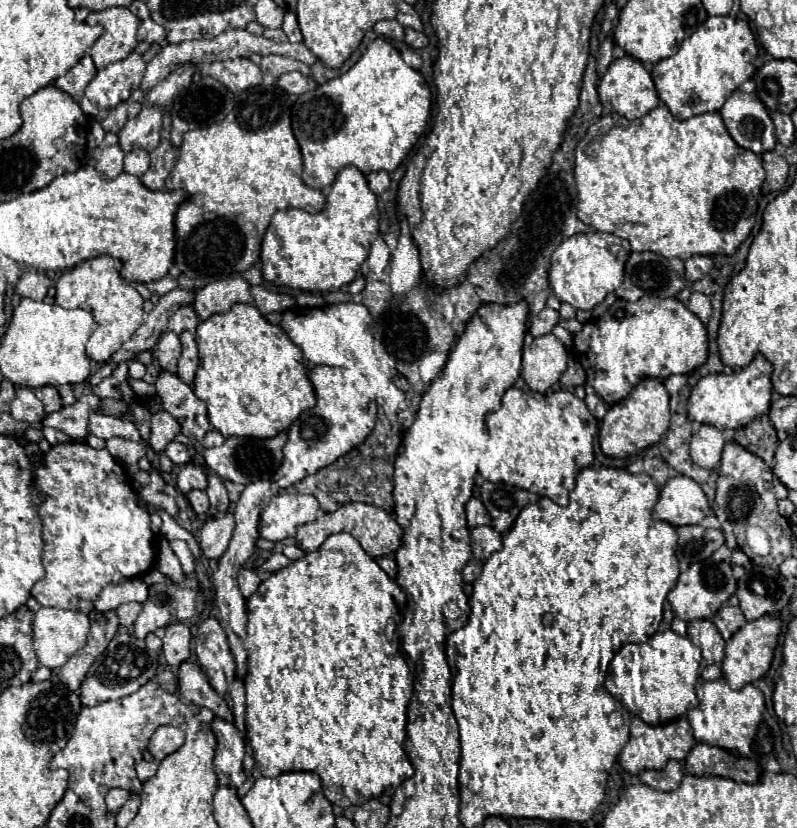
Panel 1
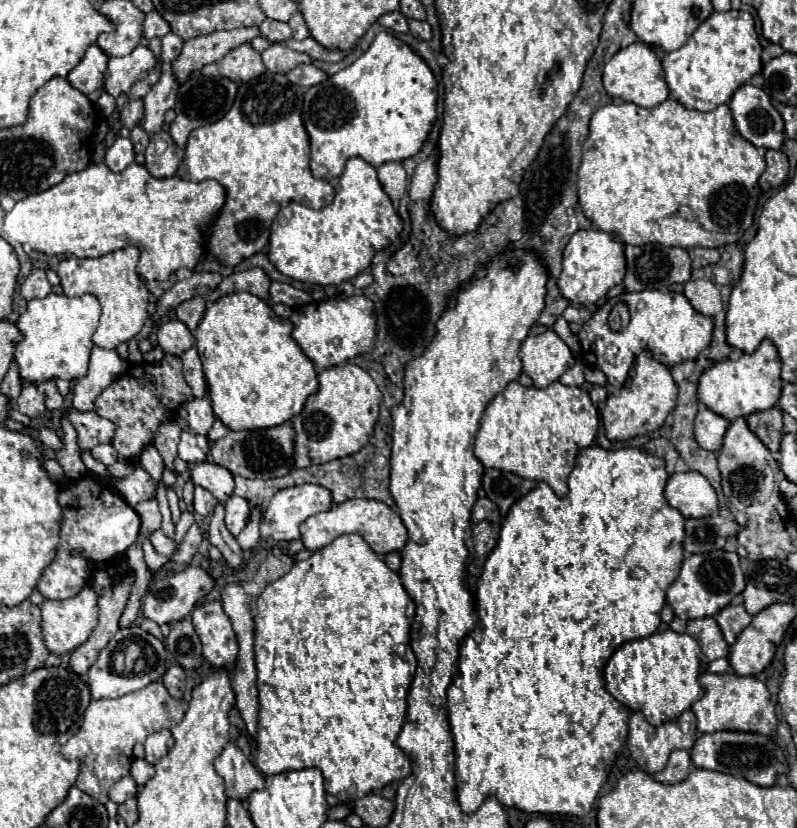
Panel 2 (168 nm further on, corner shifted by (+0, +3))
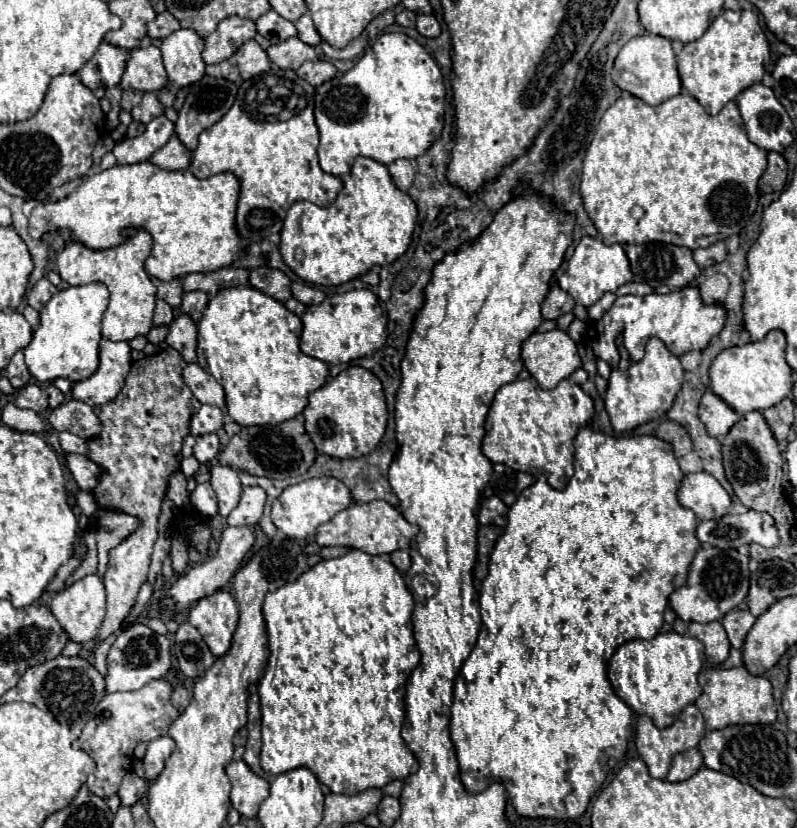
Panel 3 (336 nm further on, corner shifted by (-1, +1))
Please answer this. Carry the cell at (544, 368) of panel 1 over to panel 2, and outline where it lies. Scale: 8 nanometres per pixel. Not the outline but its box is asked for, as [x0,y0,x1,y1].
[520,330,574,388]

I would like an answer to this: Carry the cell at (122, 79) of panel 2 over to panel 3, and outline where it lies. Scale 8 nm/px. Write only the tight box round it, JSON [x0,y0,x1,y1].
[121,46,167,92]

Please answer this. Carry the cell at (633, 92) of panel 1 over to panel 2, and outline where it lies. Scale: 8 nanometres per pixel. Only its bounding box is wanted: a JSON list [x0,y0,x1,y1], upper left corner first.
[602,42,668,108]

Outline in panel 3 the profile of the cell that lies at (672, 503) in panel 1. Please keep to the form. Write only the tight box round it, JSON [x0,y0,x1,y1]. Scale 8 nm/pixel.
[679,472,731,520]

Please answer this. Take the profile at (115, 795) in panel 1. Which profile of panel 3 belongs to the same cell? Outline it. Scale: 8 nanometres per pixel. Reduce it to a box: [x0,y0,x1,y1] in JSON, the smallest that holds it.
[117,772,149,806]

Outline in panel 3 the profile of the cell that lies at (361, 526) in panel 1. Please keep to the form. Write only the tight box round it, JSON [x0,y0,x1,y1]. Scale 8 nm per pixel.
[315,500,419,554]

